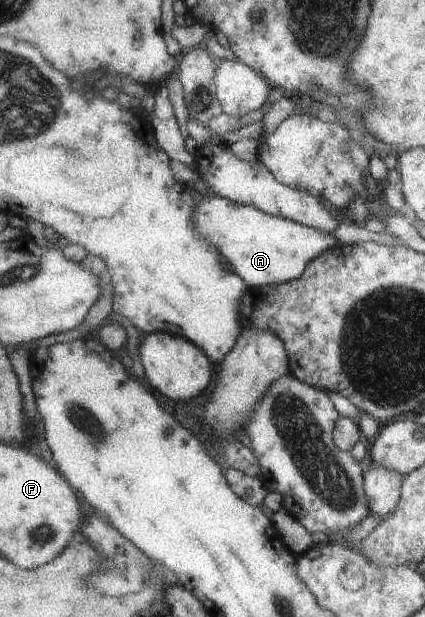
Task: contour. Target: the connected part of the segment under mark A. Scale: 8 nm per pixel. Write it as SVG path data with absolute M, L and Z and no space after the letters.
M195 191L195 194L197 214L193 214L193 222L197 224L197 234L221 250L223 258L250 289L295 282L304 277L305 270L321 258L321 254L337 250L337 246L342 245L335 232L303 226L299 222L265 213L255 206L231 202L212 192L203 195Z

